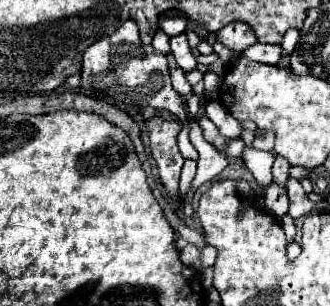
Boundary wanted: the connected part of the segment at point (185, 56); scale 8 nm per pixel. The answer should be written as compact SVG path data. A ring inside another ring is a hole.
M181 33L181 35L177 35L177 37L171 39L171 53L175 55L177 65L179 65L183 71L193 71L193 69L197 69L197 61L195 61L195 57L193 57L193 53L191 53L191 47L189 47L189 43L187 43L187 35L185 35L185 33Z

